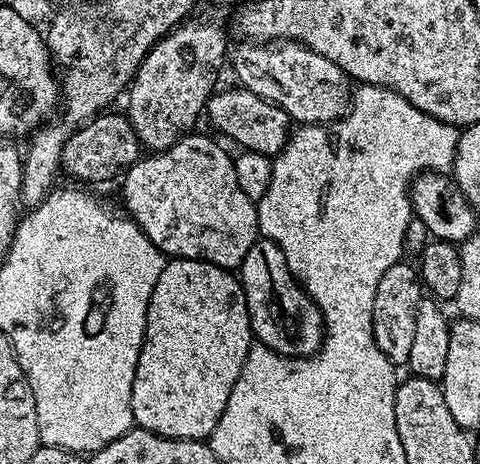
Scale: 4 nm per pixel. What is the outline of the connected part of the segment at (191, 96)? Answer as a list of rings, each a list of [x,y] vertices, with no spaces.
[[[200,17],[197,21],[185,20],[176,26],[171,33],[160,38],[152,50],[142,59],[138,71],[132,77],[132,83],[126,90],[128,109],[126,116],[138,135],[141,146],[148,151],[163,151],[174,143],[188,136],[197,128],[196,120],[201,120],[209,97],[217,88],[216,80],[220,72],[226,69],[226,58],[230,53],[228,33],[216,21],[208,17]]]

